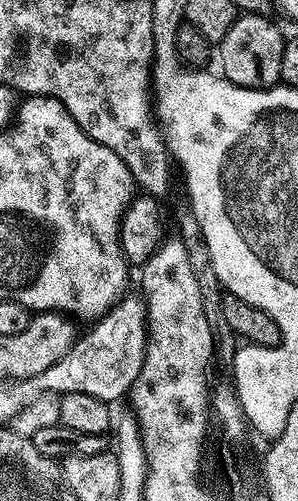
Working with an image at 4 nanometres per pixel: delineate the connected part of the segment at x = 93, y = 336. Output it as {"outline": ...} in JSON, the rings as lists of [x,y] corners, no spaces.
{"outline":[[[127,293],[120,301],[104,315],[94,320],[92,329],[88,335],[80,334],[77,342],[57,361],[53,369],[55,375],[56,392],[65,391],[89,391],[92,393],[107,393],[103,391],[123,391],[130,392],[132,385],[137,381],[137,373],[141,373],[141,365],[145,361],[147,352],[147,305],[138,294]]]}

